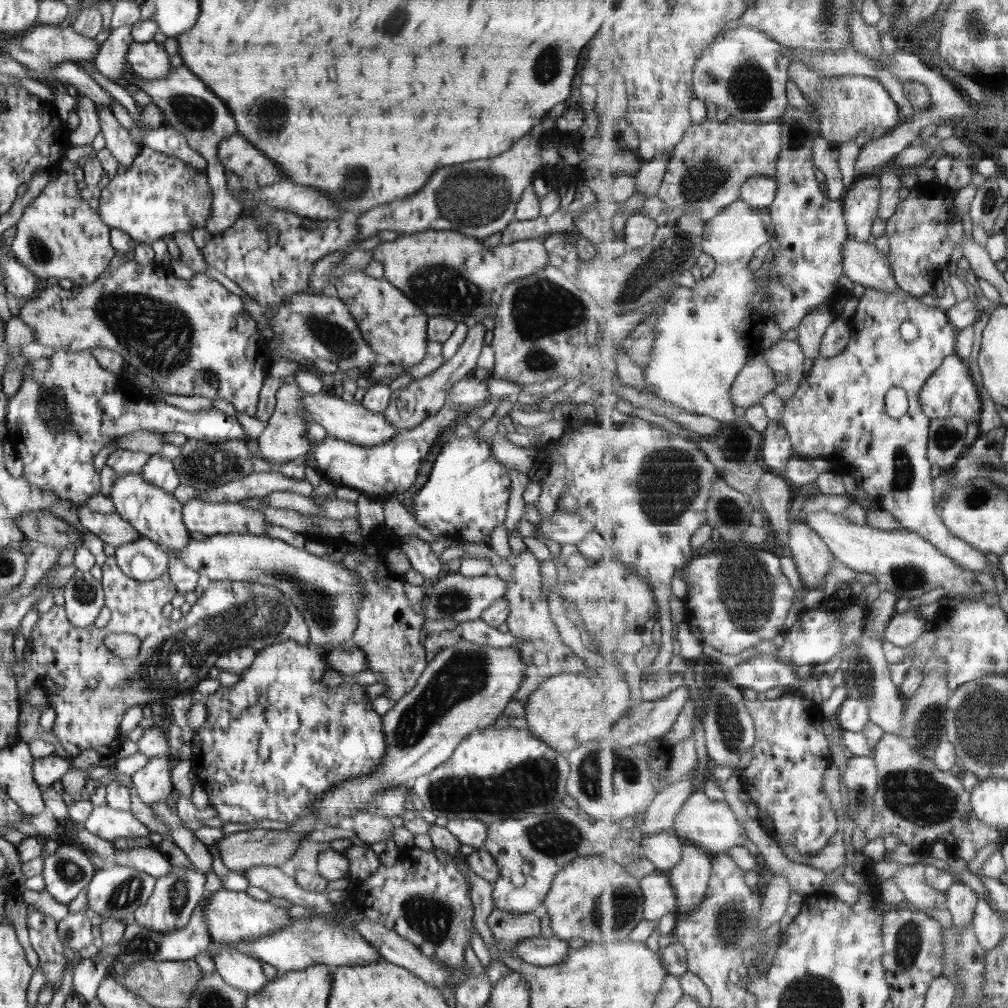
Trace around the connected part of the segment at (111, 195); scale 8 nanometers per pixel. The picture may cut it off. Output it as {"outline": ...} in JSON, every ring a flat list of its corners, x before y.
{"outline":[[143,147,134,163,121,169,115,176,110,178,109,184,102,189,100,197,99,215,110,227,124,230,136,243,144,243,155,246,155,241,164,236,176,232,191,233,195,228,204,228,210,220,210,209,212,209,213,191,208,183,207,174,198,172,196,168,188,166,184,160,166,156,156,150]]}

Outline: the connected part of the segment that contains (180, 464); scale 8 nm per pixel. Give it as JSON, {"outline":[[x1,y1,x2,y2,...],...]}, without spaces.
{"outline":[[188,439,182,446,180,456,173,460,174,470,180,482,186,486,217,487,232,481,242,480,253,472,246,441,240,439,214,440]]}

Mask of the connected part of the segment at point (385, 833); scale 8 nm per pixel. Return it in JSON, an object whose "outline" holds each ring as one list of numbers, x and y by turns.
{"outline":[[358,811,353,816,354,831,366,843,382,842,392,838,394,826,388,817,376,812]]}

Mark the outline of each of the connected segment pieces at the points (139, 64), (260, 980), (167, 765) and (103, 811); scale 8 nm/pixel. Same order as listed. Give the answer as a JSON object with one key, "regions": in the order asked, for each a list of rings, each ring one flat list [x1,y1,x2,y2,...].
{"regions":[[[154,39,148,42,133,41,125,59,132,66,133,73,146,80,164,78,173,69,164,44]],[[221,943,221,948,217,948,212,959,218,974,230,986,243,990,245,994,258,994,267,985,260,961,242,954,232,943,231,946]],[[171,756,154,757,142,770,131,776,132,791,144,804,150,806,165,801,166,796,174,791,170,776,174,761,175,758]],[[93,805,93,810,83,824,92,834,104,840,147,837,149,830,131,813,119,811,108,805]]]}

